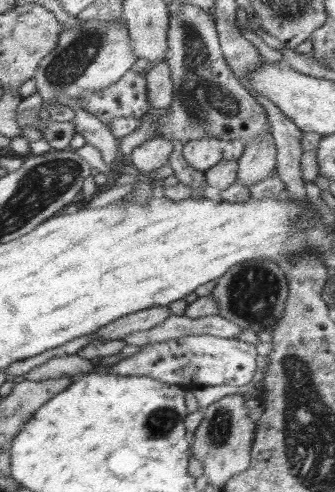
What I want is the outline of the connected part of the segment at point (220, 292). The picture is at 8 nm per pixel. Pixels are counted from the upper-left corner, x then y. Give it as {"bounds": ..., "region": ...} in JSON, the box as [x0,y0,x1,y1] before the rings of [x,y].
{"bounds":[211,260,288,333],"region":[[[248,260],[240,262],[216,281],[211,296],[218,305],[218,314],[229,319],[241,330],[253,330],[255,333],[266,331],[272,333],[277,322],[283,317],[288,296],[288,276],[283,273],[281,266],[269,260]]]}

